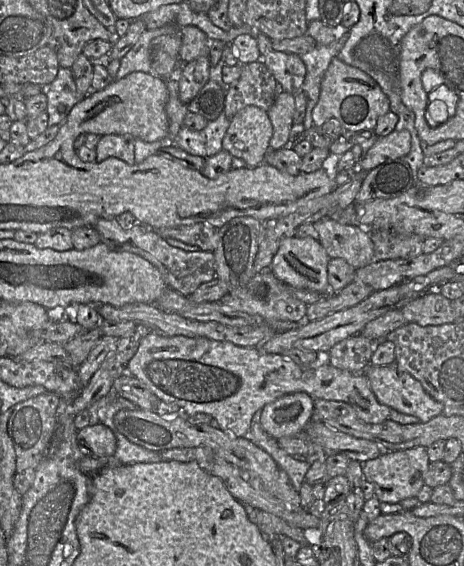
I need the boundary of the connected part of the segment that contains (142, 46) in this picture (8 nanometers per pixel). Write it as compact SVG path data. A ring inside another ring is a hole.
M174 24L164 25L155 29L145 30L134 44L134 46L120 60L120 67L115 79L121 79L129 73L141 71L150 73L151 60L151 43L162 35L171 35L181 30Z

